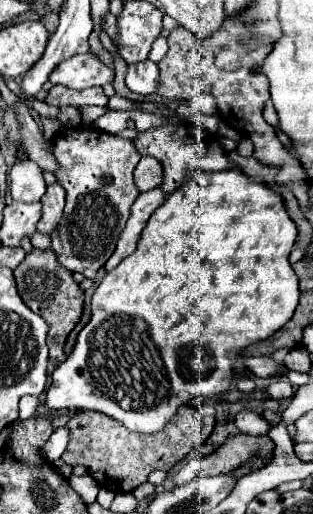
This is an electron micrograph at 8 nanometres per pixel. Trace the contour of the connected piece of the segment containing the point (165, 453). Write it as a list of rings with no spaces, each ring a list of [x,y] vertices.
[[[184,405],[176,413],[176,419],[160,435],[140,435],[128,433],[122,423],[108,415],[94,411],[78,411],[70,421],[70,443],[62,455],[68,465],[84,465],[100,487],[108,487],[114,493],[128,493],[142,485],[148,475],[156,469],[170,471],[178,461],[182,461],[194,447],[204,443],[214,427],[214,417],[204,415],[194,405]]]

